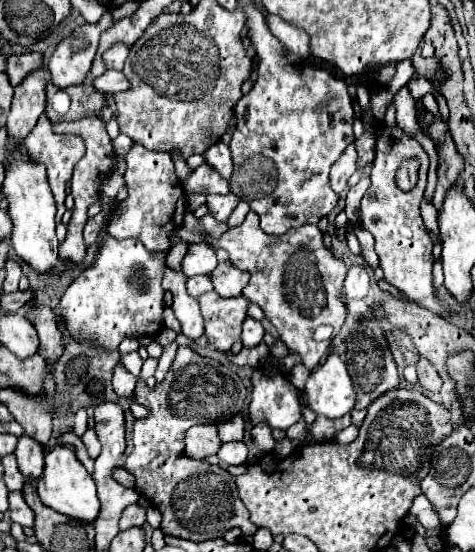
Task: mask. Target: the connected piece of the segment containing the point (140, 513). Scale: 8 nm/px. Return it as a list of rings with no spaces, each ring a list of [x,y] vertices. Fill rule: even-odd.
[[[133,504],[133,506],[127,506],[123,510],[123,516],[121,516],[121,530],[129,530],[129,528],[135,528],[135,526],[143,526],[145,524],[145,508],[139,506],[139,504]]]

